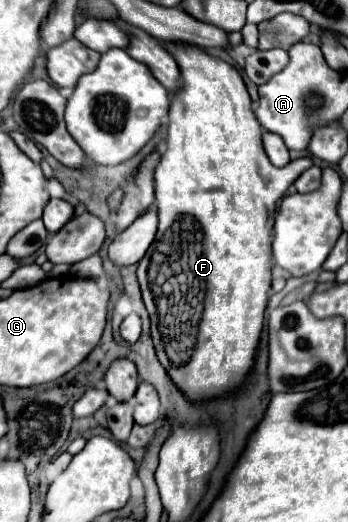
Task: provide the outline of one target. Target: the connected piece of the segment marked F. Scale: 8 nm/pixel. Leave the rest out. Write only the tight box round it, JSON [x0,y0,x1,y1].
[136,44,312,404]

